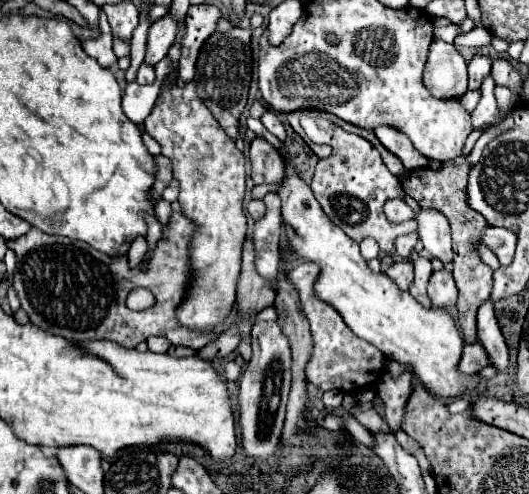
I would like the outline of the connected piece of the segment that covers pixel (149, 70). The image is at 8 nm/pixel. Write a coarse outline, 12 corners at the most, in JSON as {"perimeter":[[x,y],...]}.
{"perimeter":[[141,65],[137,71],[139,85],[151,85],[155,81],[155,69]]}

